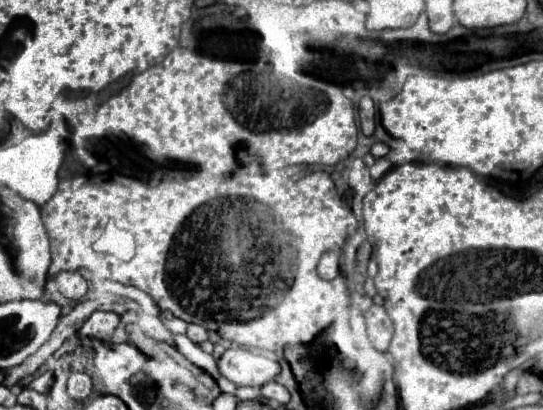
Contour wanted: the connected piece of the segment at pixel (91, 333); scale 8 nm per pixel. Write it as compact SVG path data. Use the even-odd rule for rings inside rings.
M96 311L90 315L90 319L82 325L78 331L80 339L98 339L102 343L110 343L114 329L118 327L118 315L116 313L106 313L106 311Z

